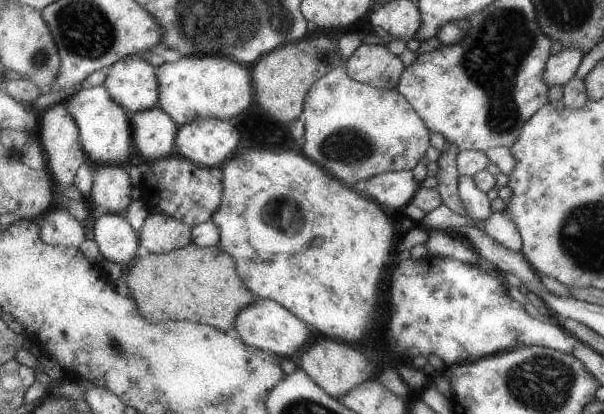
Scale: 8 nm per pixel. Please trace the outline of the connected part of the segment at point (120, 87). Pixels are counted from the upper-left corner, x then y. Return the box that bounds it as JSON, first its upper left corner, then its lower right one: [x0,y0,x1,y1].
[104,55,159,113]

